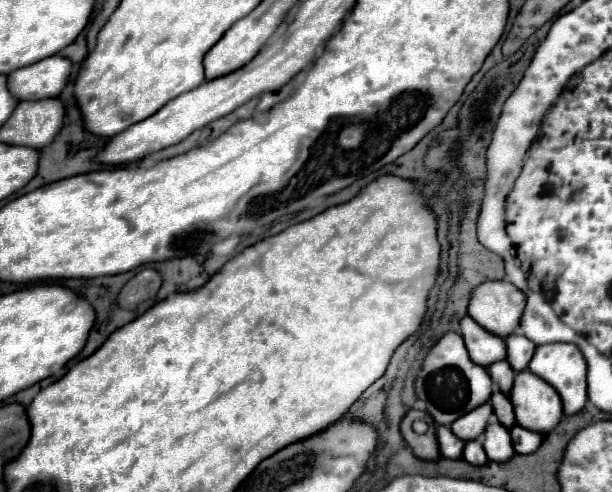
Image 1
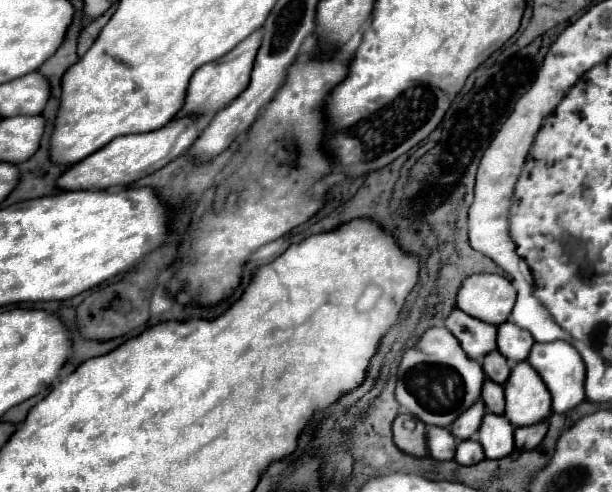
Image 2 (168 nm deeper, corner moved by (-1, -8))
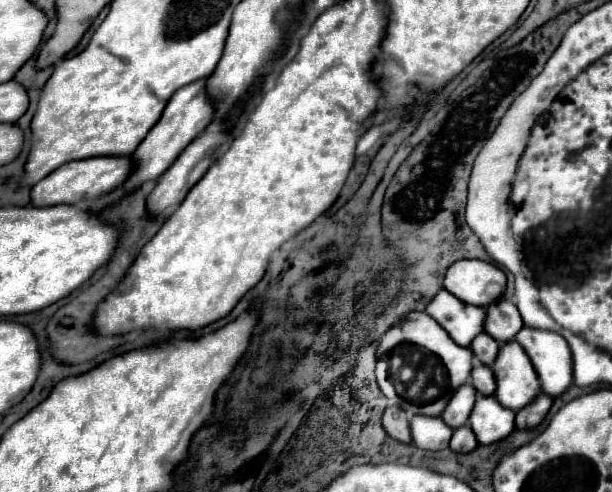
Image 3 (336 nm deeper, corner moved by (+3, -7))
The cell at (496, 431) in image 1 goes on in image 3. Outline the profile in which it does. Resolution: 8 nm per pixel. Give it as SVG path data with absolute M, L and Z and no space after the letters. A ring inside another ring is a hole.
M477 395L477 403L473 407L469 423L481 445L491 445L509 437L515 429L513 421L515 413L501 407L493 395Z

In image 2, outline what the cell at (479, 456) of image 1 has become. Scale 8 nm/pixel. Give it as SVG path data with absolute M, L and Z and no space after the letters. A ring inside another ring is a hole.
M463 440L463 442L459 442L457 452L455 452L455 460L459 464L471 466L471 464L481 462L483 458L485 458L485 454L483 454L483 448L481 448L479 442L475 442L475 440Z

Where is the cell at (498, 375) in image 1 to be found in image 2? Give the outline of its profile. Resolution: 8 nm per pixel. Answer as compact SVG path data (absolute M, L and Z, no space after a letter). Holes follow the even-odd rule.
M489 352L483 356L481 360L483 370L487 374L487 378L491 378L497 384L505 384L505 380L509 378L509 360L505 360L505 356L501 356L501 352Z

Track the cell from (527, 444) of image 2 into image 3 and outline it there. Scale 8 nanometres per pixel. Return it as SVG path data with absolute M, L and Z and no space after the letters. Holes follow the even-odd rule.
M541 393L531 405L527 405L527 407L521 409L521 411L517 411L515 427L517 427L517 429L533 429L533 427L537 427L537 425L545 419L545 415L547 415L551 403L553 403L553 399L547 397L545 393Z

